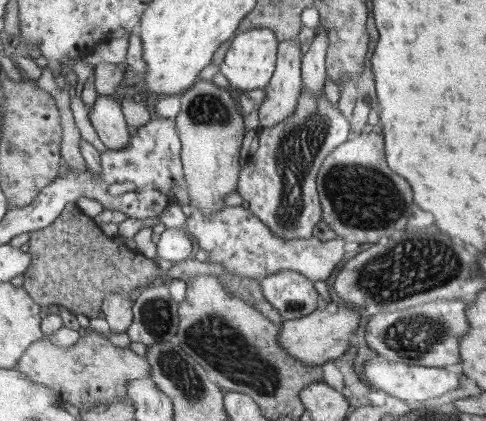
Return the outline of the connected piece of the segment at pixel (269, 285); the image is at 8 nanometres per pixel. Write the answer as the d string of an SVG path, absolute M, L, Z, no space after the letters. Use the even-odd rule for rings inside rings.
M283 270L262 281L264 296L279 310L284 320L301 319L322 306L314 283L299 271Z

